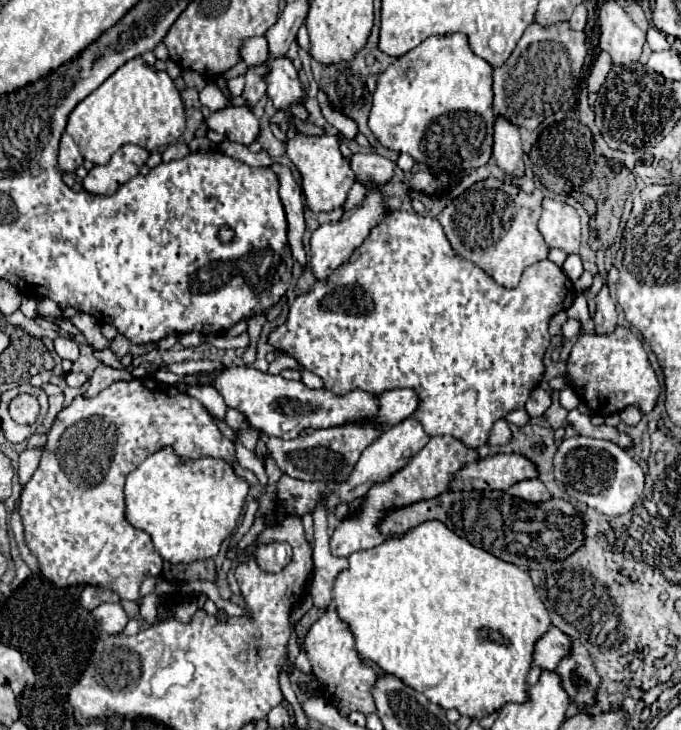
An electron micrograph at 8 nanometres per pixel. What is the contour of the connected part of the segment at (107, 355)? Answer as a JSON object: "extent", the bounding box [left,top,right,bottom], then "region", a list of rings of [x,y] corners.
{"extent":[96,349,124,369],"region":[[[104,349],[104,351],[100,351],[100,353],[96,353],[96,359],[102,359],[106,365],[110,365],[110,367],[116,367],[116,369],[124,369],[124,365],[122,365],[122,361],[110,351],[110,349]]]}

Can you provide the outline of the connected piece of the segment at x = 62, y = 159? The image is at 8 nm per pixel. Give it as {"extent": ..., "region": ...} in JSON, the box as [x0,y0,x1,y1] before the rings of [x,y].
{"extent":[58,133,84,173],"region":[[[64,133],[62,141],[60,141],[60,153],[58,153],[58,169],[66,171],[66,173],[74,173],[80,165],[84,163],[84,157],[78,151],[78,145],[74,143],[74,139]]]}

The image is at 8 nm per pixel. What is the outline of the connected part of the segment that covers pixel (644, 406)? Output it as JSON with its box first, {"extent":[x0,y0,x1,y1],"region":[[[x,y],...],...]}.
{"extent":[566,295,660,417],"region":[[[578,295],[566,313],[570,319],[576,319],[580,323],[578,341],[566,361],[566,377],[580,401],[588,405],[590,413],[608,417],[620,413],[630,405],[636,405],[642,415],[650,413],[660,397],[660,383],[648,361],[648,353],[644,351],[642,341],[622,325],[606,335],[596,333],[594,319],[588,311],[584,295]]]}

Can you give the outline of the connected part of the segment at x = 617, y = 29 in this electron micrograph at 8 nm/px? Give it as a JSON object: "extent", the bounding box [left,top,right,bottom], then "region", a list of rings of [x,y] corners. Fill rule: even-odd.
{"extent":[598,1,646,65],"region":[[[606,1],[598,9],[598,31],[598,47],[612,57],[614,65],[638,61],[646,37],[616,1]]]}

